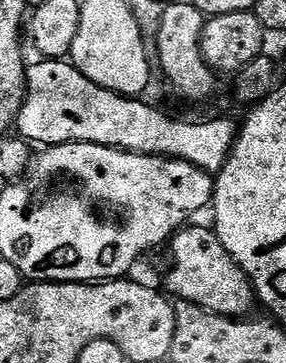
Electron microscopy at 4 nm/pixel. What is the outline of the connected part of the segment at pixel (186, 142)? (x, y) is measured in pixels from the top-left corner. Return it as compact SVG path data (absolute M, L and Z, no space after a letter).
M38 60L26 71L26 99L18 113L16 130L27 143L39 142L39 147L59 146L69 142L87 142L111 146L117 150L131 150L137 154L160 154L168 158L179 158L198 166L211 176L218 175L230 159L234 141L238 139L239 123L230 118L214 118L211 122L181 122L170 119L162 110L142 102L141 97L117 94L108 88L100 88L88 76L84 76L69 61Z

